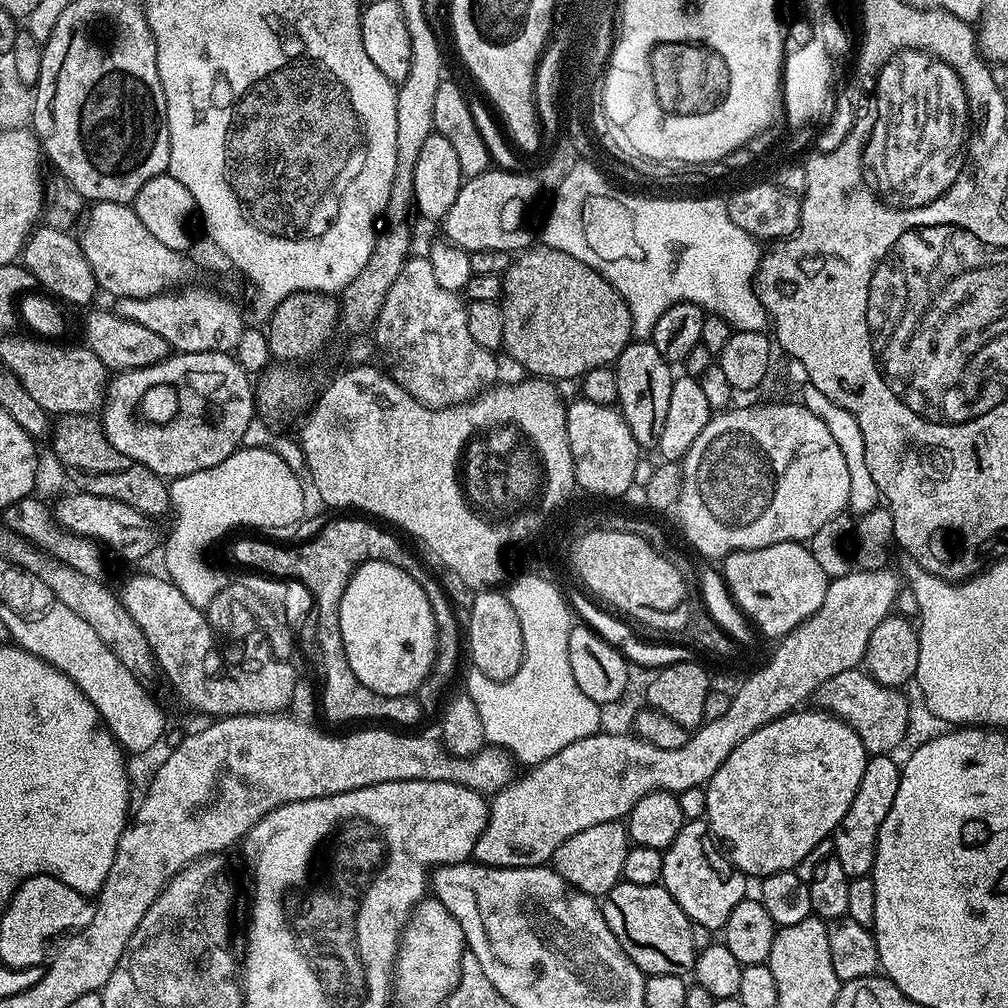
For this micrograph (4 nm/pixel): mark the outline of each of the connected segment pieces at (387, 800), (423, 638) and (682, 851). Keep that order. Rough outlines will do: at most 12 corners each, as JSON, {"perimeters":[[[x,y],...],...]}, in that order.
{"perimeters":[[[454,782],[360,788],[360,816],[420,860],[463,864],[489,801]],[[385,560],[342,594],[346,661],[410,696],[436,657],[426,590]],[[707,819],[663,849],[662,886],[693,924],[723,929],[750,880]]]}

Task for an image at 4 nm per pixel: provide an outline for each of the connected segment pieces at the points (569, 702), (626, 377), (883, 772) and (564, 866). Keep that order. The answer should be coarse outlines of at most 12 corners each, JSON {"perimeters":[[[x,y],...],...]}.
{"perimeters":[[[543,575],[506,588],[521,668],[466,695],[485,741],[535,766],[601,731],[570,671],[572,612]],[[651,342],[615,362],[618,407],[641,446],[655,445],[673,365]],[[869,756],[850,810],[830,837],[851,878],[871,873],[894,806],[899,763]],[[611,820],[566,838],[551,863],[603,898],[621,883],[627,827]]]}

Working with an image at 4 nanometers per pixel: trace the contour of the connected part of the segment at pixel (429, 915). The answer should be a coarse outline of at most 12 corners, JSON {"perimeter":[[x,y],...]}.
{"perimeter":[[421,901],[400,942],[395,979],[443,1001],[460,977],[462,926]]}

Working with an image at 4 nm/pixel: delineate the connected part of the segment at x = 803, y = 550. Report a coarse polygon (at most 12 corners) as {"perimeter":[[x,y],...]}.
{"perimeter":[[795,540],[723,557],[761,637],[789,636],[830,577]]}

